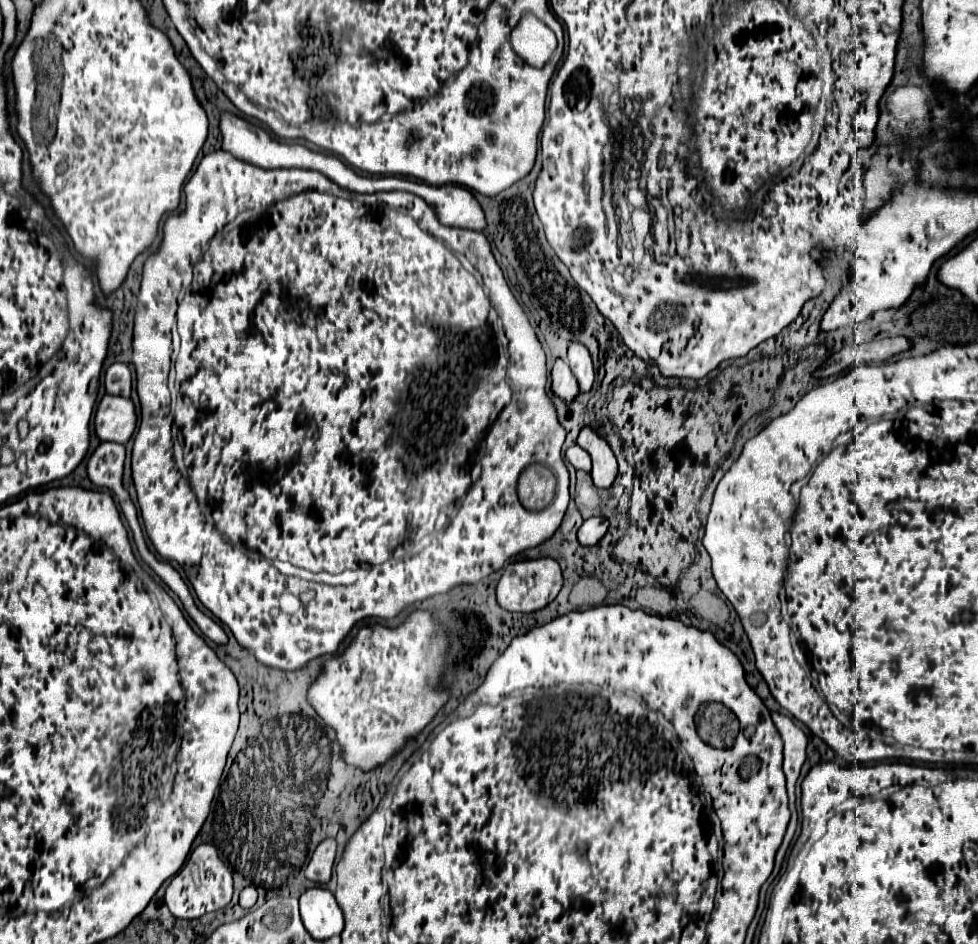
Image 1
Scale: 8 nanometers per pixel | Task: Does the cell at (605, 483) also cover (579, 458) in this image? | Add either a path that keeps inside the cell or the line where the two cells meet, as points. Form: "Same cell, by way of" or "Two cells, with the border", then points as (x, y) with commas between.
Two cells, with the border (577, 444), (579, 444), (579, 447), (585, 449), (585, 451), (587, 451), (587, 453), (589, 453), (589, 455), (591, 456), (592, 469), (590, 473)

